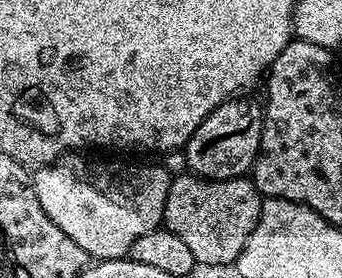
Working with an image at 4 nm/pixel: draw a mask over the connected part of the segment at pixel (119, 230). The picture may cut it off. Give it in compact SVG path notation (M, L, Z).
M67 153L59 157L55 163L48 163L33 172L32 182L36 189L36 197L40 197L40 206L44 213L84 249L84 253L94 261L99 259L125 259L130 254L130 247L144 237L144 233L152 233L163 222L162 214L168 197L168 189L172 178L171 172L157 167L154 163L142 163L139 167L126 167L119 175L97 175L78 153Z

